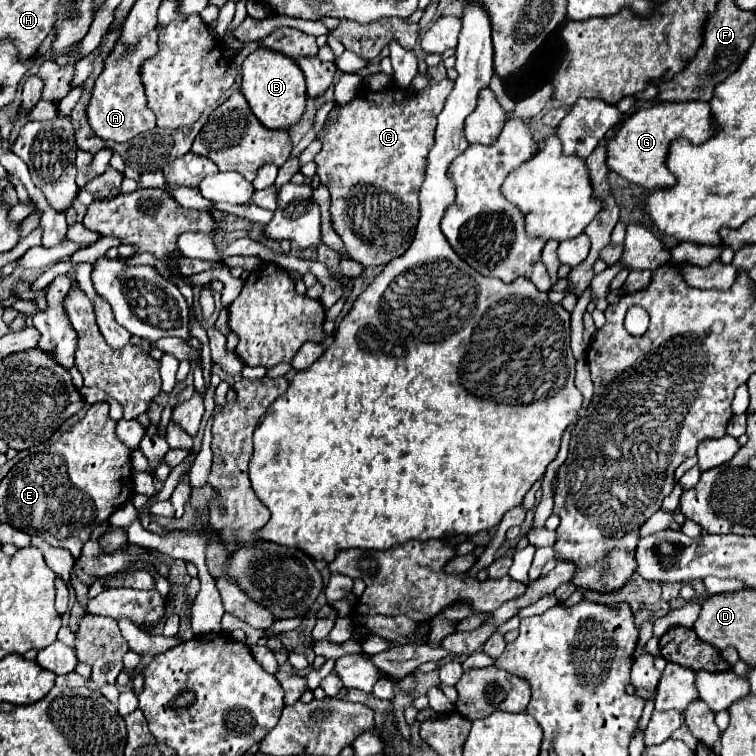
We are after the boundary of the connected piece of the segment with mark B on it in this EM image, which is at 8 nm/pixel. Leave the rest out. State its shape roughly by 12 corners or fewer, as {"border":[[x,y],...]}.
{"border":[[259,46],[241,64],[241,94],[267,128],[305,110],[295,60]]}

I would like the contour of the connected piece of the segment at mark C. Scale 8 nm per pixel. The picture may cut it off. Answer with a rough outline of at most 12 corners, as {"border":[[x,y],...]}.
{"border":[[451,80],[361,88],[319,134],[363,266],[409,248]]}

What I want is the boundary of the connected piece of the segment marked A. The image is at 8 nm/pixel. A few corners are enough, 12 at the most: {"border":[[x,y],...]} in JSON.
{"border":[[157,32],[133,52],[117,42],[87,108],[99,138],[125,142],[155,126],[139,66]]}

